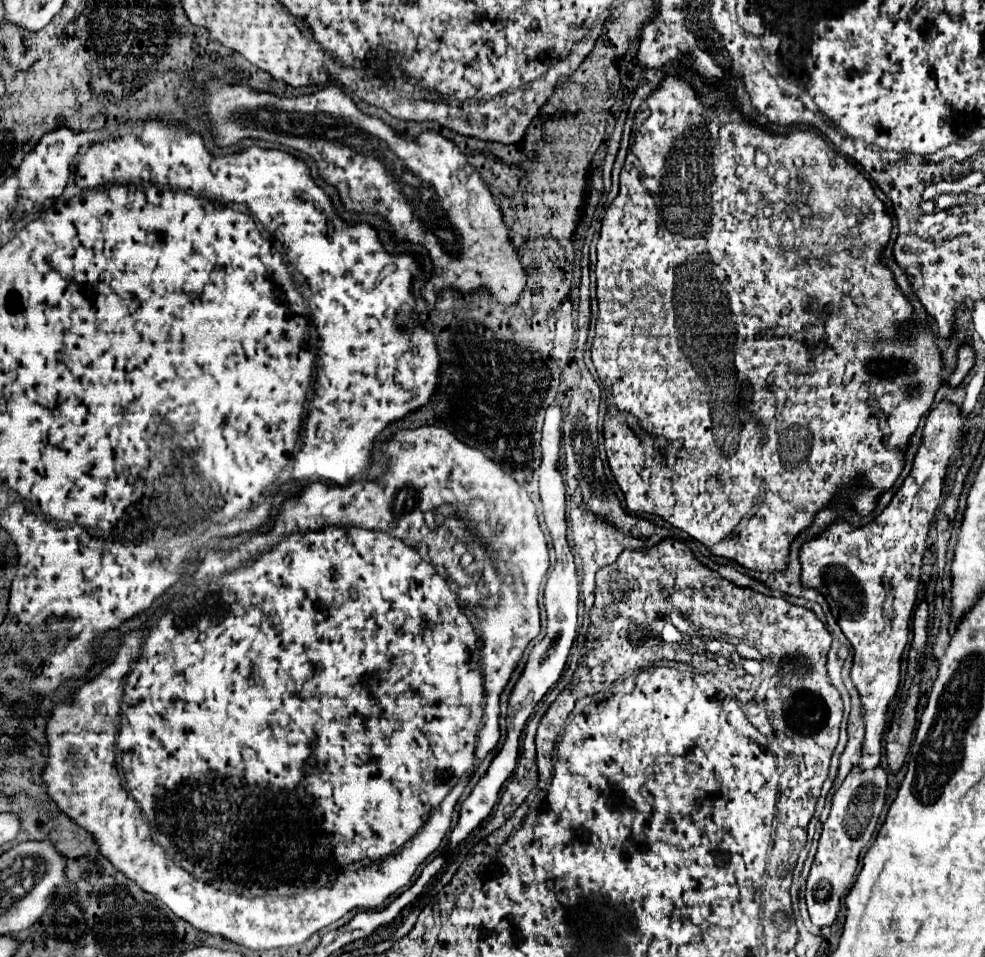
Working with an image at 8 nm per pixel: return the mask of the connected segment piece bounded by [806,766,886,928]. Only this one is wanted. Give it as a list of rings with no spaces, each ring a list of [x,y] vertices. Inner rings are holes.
[[[858,766],[852,768],[844,784],[836,790],[832,798],[832,810],[828,820],[824,822],[818,852],[806,882],[806,904],[814,926],[824,928],[836,920],[840,912],[840,900],[854,882],[860,852],[868,846],[876,830],[878,816],[884,808],[884,796],[886,796],[886,770],[882,766],[868,772],[862,772]]]

